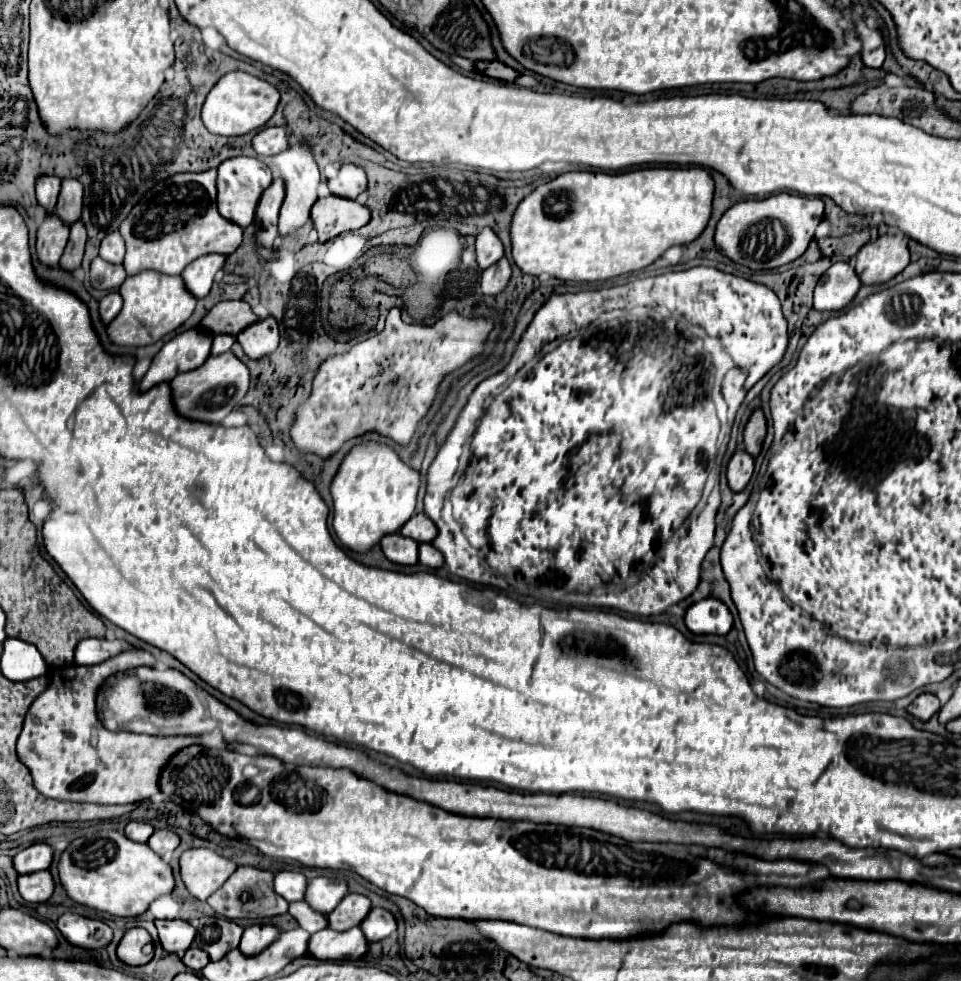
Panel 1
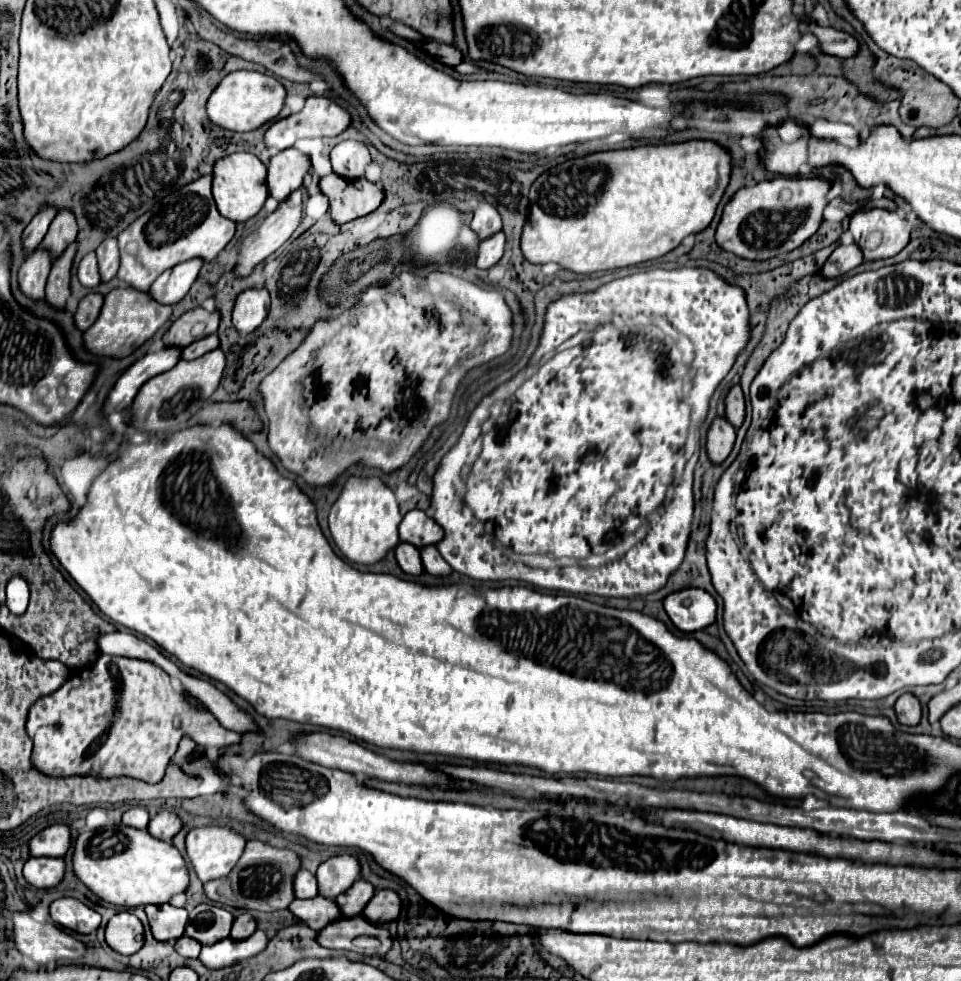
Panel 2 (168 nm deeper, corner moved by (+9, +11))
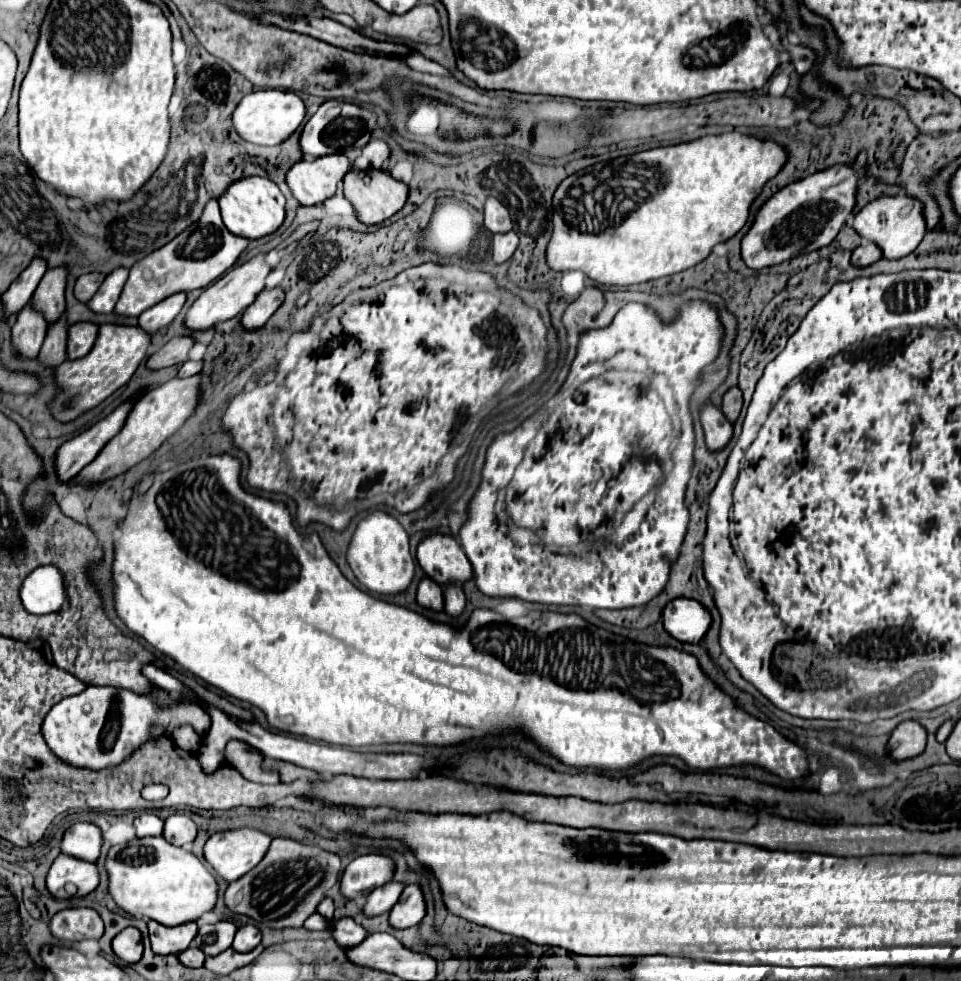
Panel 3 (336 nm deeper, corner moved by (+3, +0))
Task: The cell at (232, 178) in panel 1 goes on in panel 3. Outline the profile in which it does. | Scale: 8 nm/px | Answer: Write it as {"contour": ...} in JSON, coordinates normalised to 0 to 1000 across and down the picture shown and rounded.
{"contour":[[[256,179],[241,186],[227,202],[227,206],[235,232],[252,243],[273,243],[289,234],[289,230],[296,226],[298,202],[291,192],[277,179]]]}

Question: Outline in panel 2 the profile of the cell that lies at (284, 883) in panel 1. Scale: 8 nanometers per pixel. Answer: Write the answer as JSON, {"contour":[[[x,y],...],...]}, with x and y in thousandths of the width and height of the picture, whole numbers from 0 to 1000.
{"contour":[[[310,888],[308,896],[306,896],[306,910],[310,916],[325,916],[331,912],[331,902],[329,902],[329,894],[320,888]]]}

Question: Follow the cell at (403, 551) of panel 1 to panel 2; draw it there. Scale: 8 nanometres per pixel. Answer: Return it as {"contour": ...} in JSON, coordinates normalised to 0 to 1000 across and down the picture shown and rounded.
{"contour":[[[422,554],[414,556],[412,558],[412,570],[414,570],[414,576],[418,578],[418,582],[425,586],[437,586],[441,582],[437,562],[431,556],[422,556]]]}

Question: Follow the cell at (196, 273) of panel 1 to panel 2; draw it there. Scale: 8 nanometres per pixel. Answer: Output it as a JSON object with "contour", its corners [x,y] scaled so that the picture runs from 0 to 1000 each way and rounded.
{"contour":[[[198,264],[194,268],[187,268],[175,276],[171,276],[154,295],[156,303],[169,311],[181,311],[185,309],[196,295],[200,293],[200,288],[206,282],[206,276],[210,272],[210,266],[206,264]]]}

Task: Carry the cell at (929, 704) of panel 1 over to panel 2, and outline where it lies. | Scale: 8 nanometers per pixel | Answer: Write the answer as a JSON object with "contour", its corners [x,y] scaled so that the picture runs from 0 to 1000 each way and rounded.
{"contour":[[[941,706],[932,715],[930,725],[932,725],[934,737],[939,737],[939,739],[955,739],[957,737],[959,721],[957,721],[957,715],[951,708],[947,708],[947,706]]]}

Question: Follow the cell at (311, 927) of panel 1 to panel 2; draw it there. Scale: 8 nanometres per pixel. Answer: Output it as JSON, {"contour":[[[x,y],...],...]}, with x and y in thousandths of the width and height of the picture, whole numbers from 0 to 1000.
{"contour":[[[333,912],[327,914],[327,916],[323,916],[323,918],[308,916],[302,923],[302,927],[306,929],[306,933],[314,941],[323,943],[323,947],[327,947],[327,949],[333,949],[333,947],[337,947],[337,943],[341,943],[341,941],[345,941],[345,939],[350,939],[350,937],[356,935],[352,931],[354,927],[350,927],[350,920],[343,918],[343,916],[339,916],[339,914],[333,914]]]}

